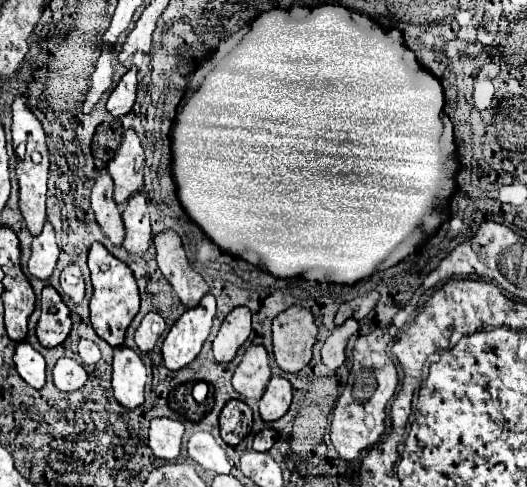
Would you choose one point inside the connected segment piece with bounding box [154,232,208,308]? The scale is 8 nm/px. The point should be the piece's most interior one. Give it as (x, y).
(189, 285)

